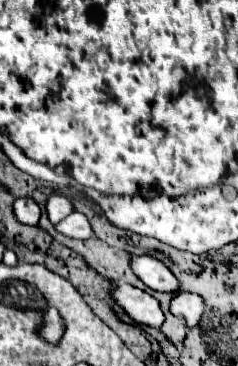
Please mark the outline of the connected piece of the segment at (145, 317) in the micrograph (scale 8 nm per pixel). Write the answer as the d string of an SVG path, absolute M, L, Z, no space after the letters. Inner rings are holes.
M120 284L112 288L108 294L114 300L114 304L118 304L124 310L124 314L128 314L132 322L148 328L162 326L164 314L160 310L160 304L156 298L152 298L144 290L138 290L130 284Z

